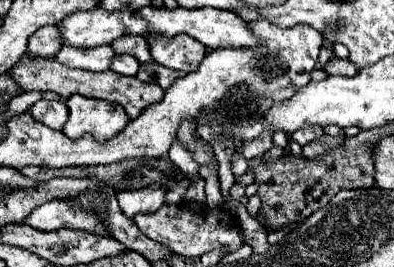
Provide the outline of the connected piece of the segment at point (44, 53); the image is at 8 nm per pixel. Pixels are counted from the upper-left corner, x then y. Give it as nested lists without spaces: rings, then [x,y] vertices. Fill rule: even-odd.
[[[57,25],[53,27],[39,27],[27,43],[27,55],[31,57],[55,57],[61,49],[61,39],[57,39]]]

